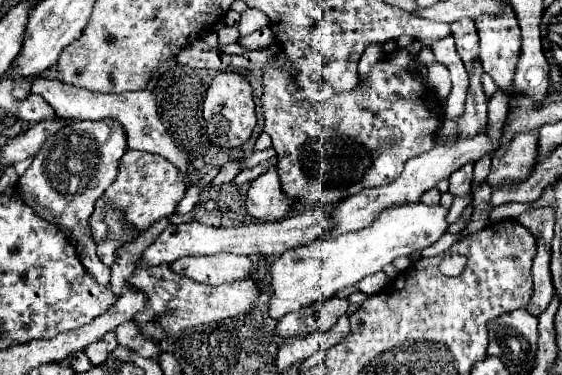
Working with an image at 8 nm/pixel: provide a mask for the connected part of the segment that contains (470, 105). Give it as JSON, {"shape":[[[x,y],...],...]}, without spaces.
{"shape":[[[479,59],[473,62],[473,71],[469,76],[469,88],[465,100],[465,112],[457,123],[458,137],[474,137],[487,127],[487,97],[481,89],[483,68]]]}

